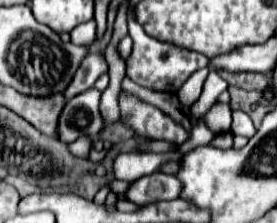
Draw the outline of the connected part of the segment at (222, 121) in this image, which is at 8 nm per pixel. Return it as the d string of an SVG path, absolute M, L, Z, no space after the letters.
M216 101L216 103L206 111L206 115L202 115L202 121L206 123L206 127L208 127L214 135L226 133L226 131L230 129L230 123L232 123L232 109L230 109L230 105Z

